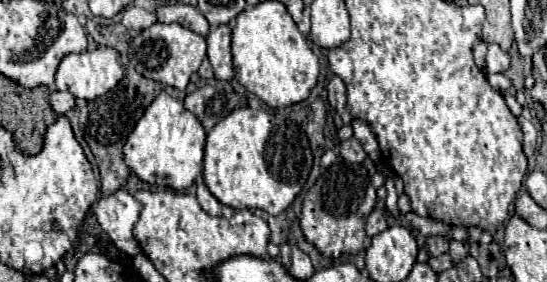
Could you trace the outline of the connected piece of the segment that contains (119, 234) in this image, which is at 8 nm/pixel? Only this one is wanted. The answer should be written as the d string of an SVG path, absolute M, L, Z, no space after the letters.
M125 189L101 197L95 205L95 217L99 225L111 237L115 247L127 253L129 257L141 253L141 247L133 235L133 227L139 219L139 213L141 203Z

